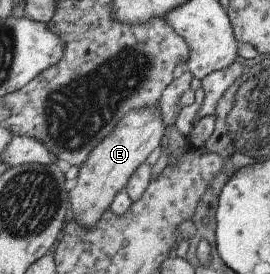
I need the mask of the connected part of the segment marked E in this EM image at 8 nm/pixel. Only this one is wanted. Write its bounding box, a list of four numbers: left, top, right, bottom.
[67,106,163,226]

